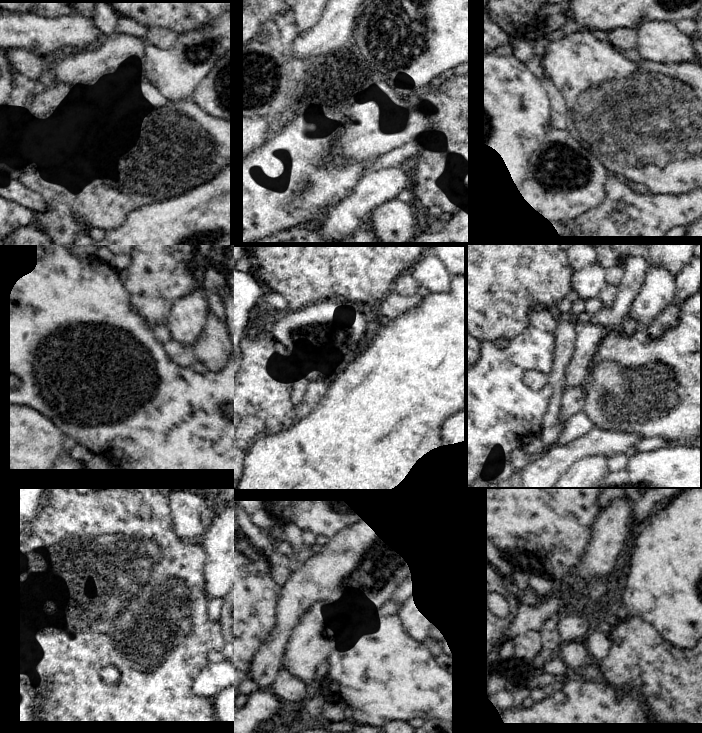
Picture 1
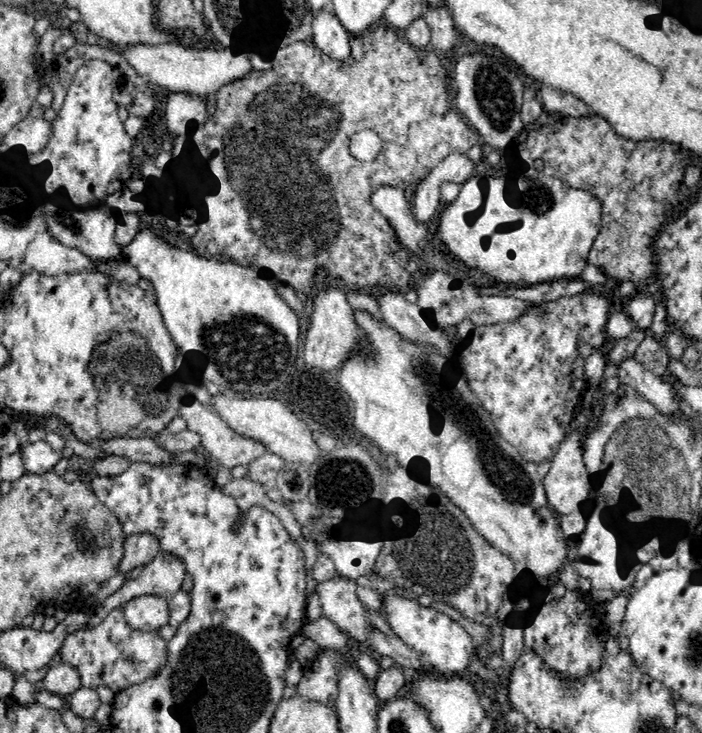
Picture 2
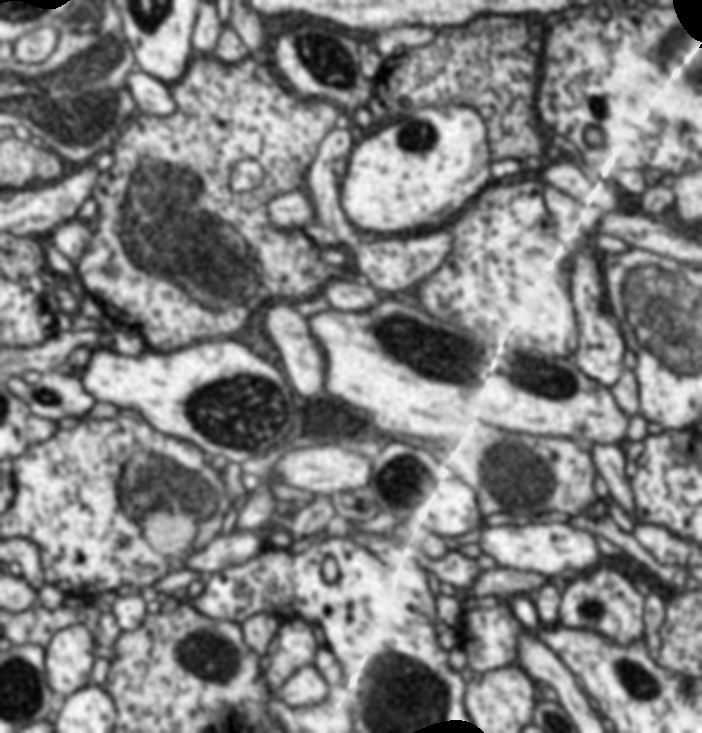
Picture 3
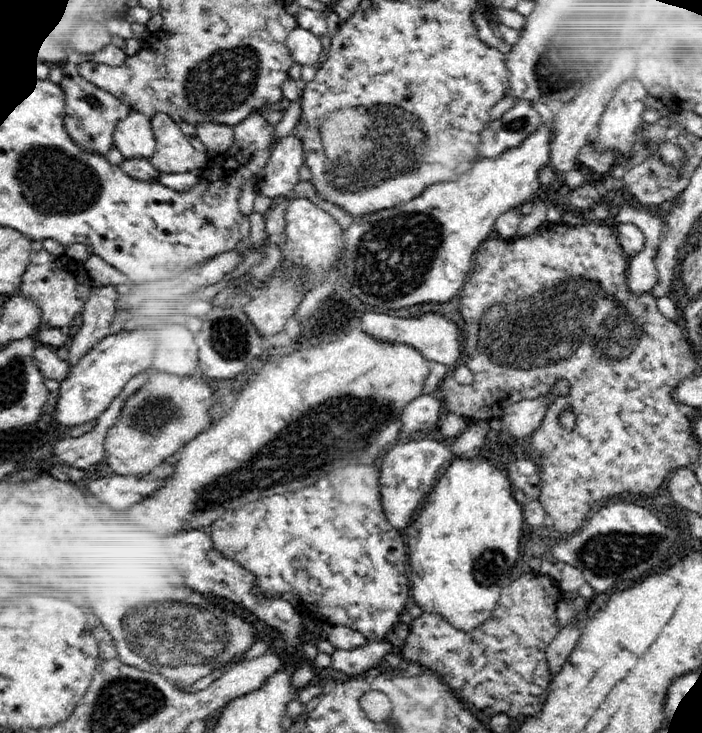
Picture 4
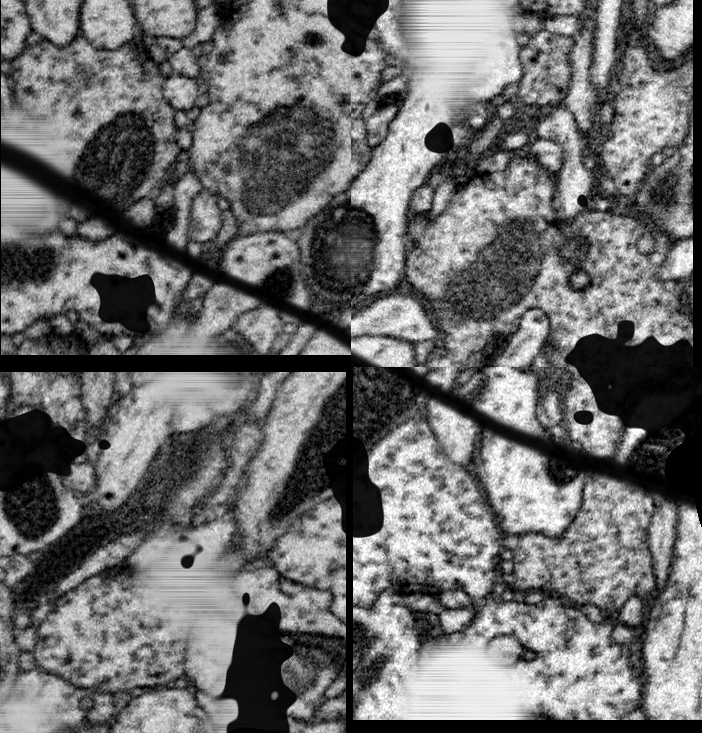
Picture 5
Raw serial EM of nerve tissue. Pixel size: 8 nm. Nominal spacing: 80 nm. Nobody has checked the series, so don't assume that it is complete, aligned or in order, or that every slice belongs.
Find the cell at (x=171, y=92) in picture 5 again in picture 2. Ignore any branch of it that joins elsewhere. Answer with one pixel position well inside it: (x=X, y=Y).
(x=40, y=458)

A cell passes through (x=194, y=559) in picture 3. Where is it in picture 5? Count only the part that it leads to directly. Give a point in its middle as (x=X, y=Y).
(x=205, y=223)

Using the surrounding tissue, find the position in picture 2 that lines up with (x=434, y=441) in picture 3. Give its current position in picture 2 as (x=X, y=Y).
(x=390, y=468)

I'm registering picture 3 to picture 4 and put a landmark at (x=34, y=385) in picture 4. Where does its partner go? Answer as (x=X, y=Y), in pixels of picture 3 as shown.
(x=572, y=591)

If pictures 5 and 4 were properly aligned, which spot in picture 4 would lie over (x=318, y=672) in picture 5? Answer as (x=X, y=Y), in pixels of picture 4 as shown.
(x=208, y=642)

